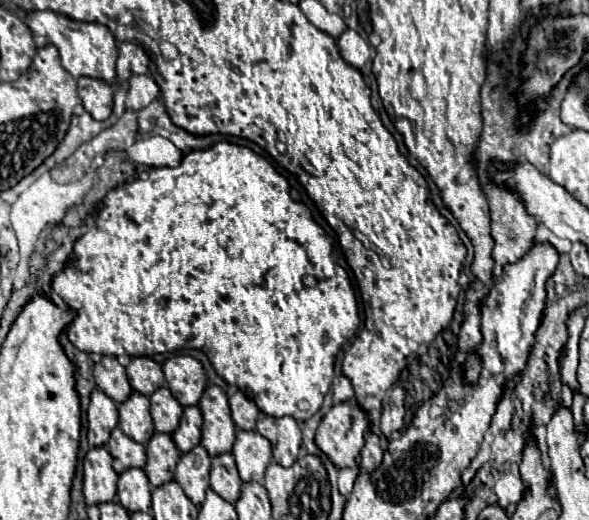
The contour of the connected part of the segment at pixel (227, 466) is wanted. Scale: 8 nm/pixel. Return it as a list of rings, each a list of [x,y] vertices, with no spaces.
[[[231,452],[217,454],[211,458],[211,488],[221,494],[227,502],[235,502],[241,492],[241,478],[235,468]]]

